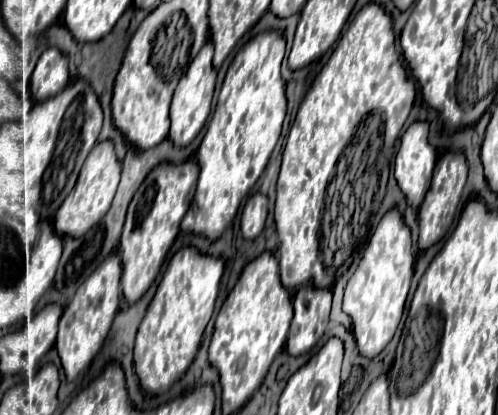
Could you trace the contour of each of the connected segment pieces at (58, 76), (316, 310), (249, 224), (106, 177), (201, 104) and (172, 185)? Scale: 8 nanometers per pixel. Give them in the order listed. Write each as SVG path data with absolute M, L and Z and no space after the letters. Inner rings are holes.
M48 48L30 78L30 92L34 100L48 100L60 94L68 84L68 58L58 48Z
M304 286L294 296L294 320L286 350L292 356L310 352L324 336L332 308L332 292Z
M254 194L248 198L242 210L242 236L254 240L264 230L268 216L268 198L264 194Z
M104 140L94 146L88 160L84 162L84 168L80 170L74 190L56 212L54 228L60 236L84 236L92 226L96 226L104 218L120 182L120 168L122 166L114 154L114 144L110 140Z
M208 42L200 50L200 54L192 60L192 64L188 66L186 74L180 78L178 88L174 92L172 106L170 106L170 120L172 120L170 140L172 140L172 144L176 148L188 146L198 136L198 132L204 128L204 124L206 124L206 120L210 116L214 84L216 84L216 70L212 68L212 56L214 56L214 48L212 48L212 42Z
M188 160L184 164L158 164L148 178L142 182L138 192L134 194L122 240L120 240L120 256L122 256L122 292L128 304L138 302L144 292L150 288L150 284L160 274L160 268L178 236L180 220L184 212L188 210L188 204L192 202L192 196L196 192L196 180L198 180L198 166L196 162Z

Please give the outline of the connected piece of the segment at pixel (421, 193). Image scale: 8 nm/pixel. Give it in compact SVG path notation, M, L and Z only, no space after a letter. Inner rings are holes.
M414 122L402 136L402 144L394 164L398 186L414 210L420 208L428 192L436 158L436 150L428 144L428 124Z

